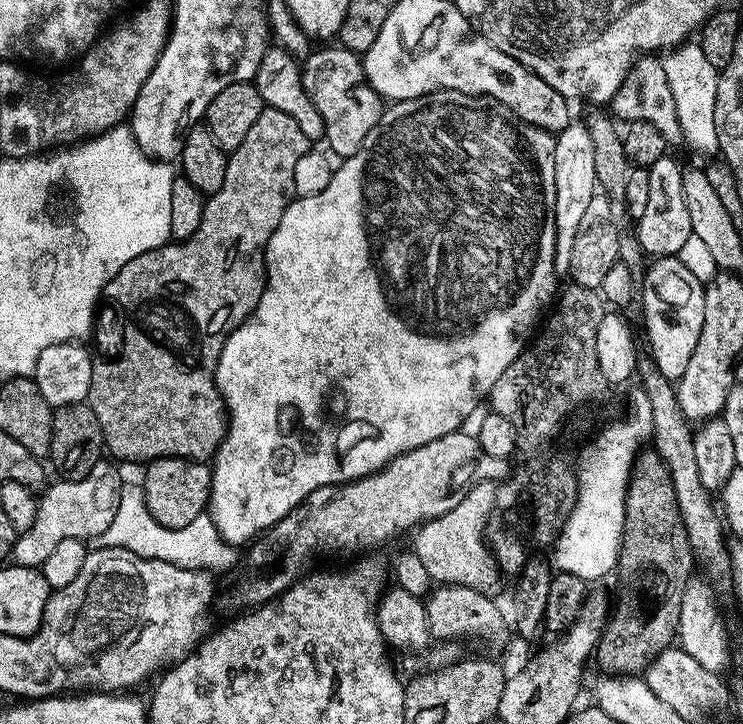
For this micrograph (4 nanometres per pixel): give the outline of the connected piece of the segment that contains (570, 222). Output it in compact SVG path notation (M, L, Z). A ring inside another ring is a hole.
M569 121L567 127L555 137L555 270L557 275L566 276L569 272L570 257L574 250L574 238L578 225L586 214L590 199L597 193L596 162L594 162L594 143L585 123Z

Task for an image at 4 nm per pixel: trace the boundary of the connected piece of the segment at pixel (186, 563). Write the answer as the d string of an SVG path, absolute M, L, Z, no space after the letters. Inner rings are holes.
M121 487L120 501L114 522L100 536L93 536L90 541L92 548L125 548L139 556L145 556L151 560L170 562L174 566L183 568L198 568L201 570L213 570L212 568L228 568L235 565L237 549L227 544L218 534L211 515L205 514L194 518L190 526L181 528L167 528L157 522L150 514L146 506L143 487Z

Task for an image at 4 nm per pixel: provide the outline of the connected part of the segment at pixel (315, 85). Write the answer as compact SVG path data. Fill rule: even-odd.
M332 46L317 47L303 61L303 82L324 123L323 139L327 147L338 150L338 153L347 158L360 149L366 134L374 130L386 104L368 85L368 80L364 77L363 59L357 53L343 46L328 47Z

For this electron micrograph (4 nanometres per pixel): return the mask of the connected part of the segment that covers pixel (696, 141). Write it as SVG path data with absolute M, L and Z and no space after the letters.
M685 42L663 57L666 82L670 82L670 94L674 94L674 106L678 106L678 122L686 144L696 152L715 153L720 147L718 130L714 126L714 98L718 69L710 66L699 43Z

